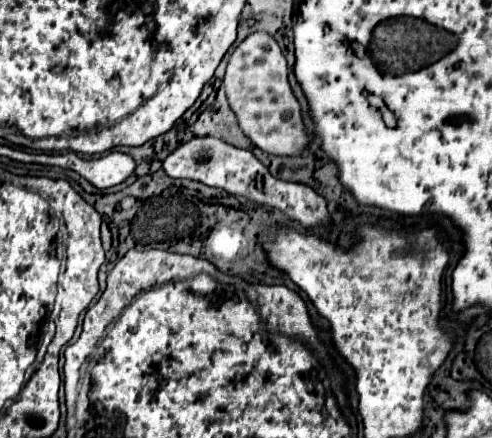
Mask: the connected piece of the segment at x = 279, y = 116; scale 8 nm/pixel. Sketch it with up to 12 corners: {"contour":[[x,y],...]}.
{"contour":[[278,42],[236,46],[224,76],[240,130],[264,152],[308,144]]}

